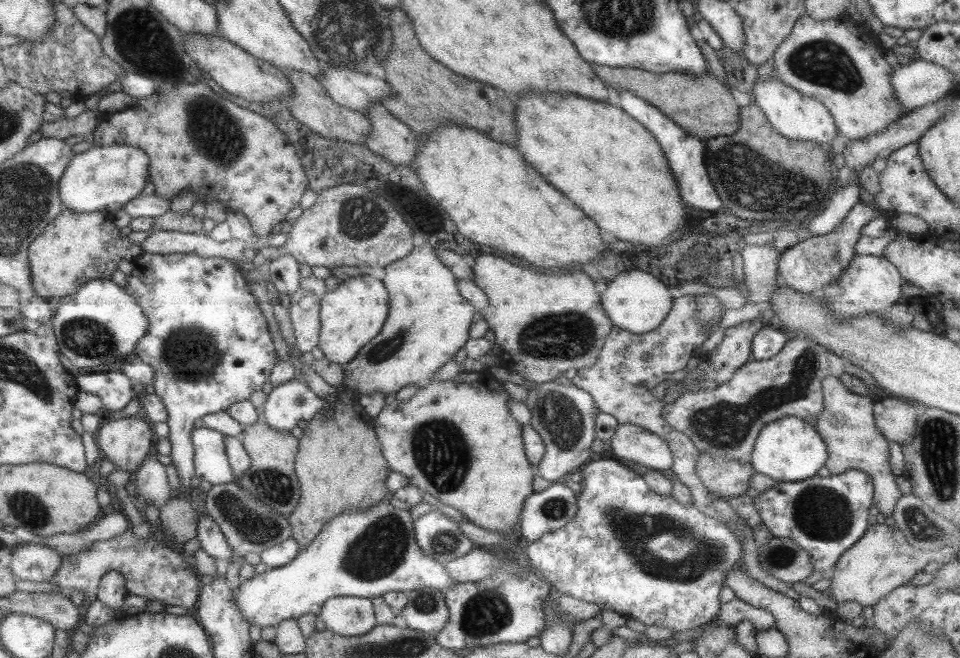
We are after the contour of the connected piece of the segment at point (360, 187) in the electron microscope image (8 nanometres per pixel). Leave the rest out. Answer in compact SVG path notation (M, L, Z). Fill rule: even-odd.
M342 184L321 191L314 205L304 209L302 215L291 224L284 246L262 246L254 262L265 267L270 258L290 255L298 263L311 267L325 266L331 269L351 264L385 268L391 262L408 256L413 248L410 226L386 198L370 192L370 186L366 184Z

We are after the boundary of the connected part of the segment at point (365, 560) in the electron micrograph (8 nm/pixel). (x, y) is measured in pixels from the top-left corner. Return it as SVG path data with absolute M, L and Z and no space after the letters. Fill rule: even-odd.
M388 498L369 510L342 512L328 522L317 538L290 562L282 567L268 568L264 574L257 574L245 584L238 584L234 605L240 609L250 624L277 627L286 619L297 619L304 614L320 614L324 602L336 596L358 596L374 599L390 592L414 591L432 588L445 594L458 583L449 575L444 565L427 556L415 538L414 520L409 510L390 505Z

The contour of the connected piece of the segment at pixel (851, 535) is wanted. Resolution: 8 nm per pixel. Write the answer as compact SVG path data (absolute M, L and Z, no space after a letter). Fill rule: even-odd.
M850 469L828 477L816 474L801 481L777 482L770 490L752 498L752 503L773 536L794 540L811 557L812 569L830 576L842 554L861 540L872 524L869 511L873 506L873 494L872 477Z

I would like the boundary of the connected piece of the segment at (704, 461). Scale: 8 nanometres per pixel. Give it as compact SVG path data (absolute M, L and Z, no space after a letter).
M701 452L696 472L711 493L724 499L743 495L750 488L750 478L755 470L751 462L744 465L741 460L720 459Z

